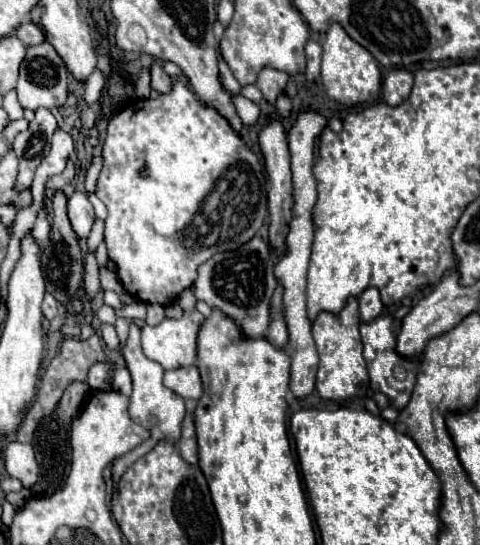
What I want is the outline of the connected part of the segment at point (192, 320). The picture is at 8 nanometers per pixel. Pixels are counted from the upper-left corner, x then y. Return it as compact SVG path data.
M192 311L182 319L164 319L160 325L142 327L142 349L164 369L190 367L196 361L196 333L204 315Z

